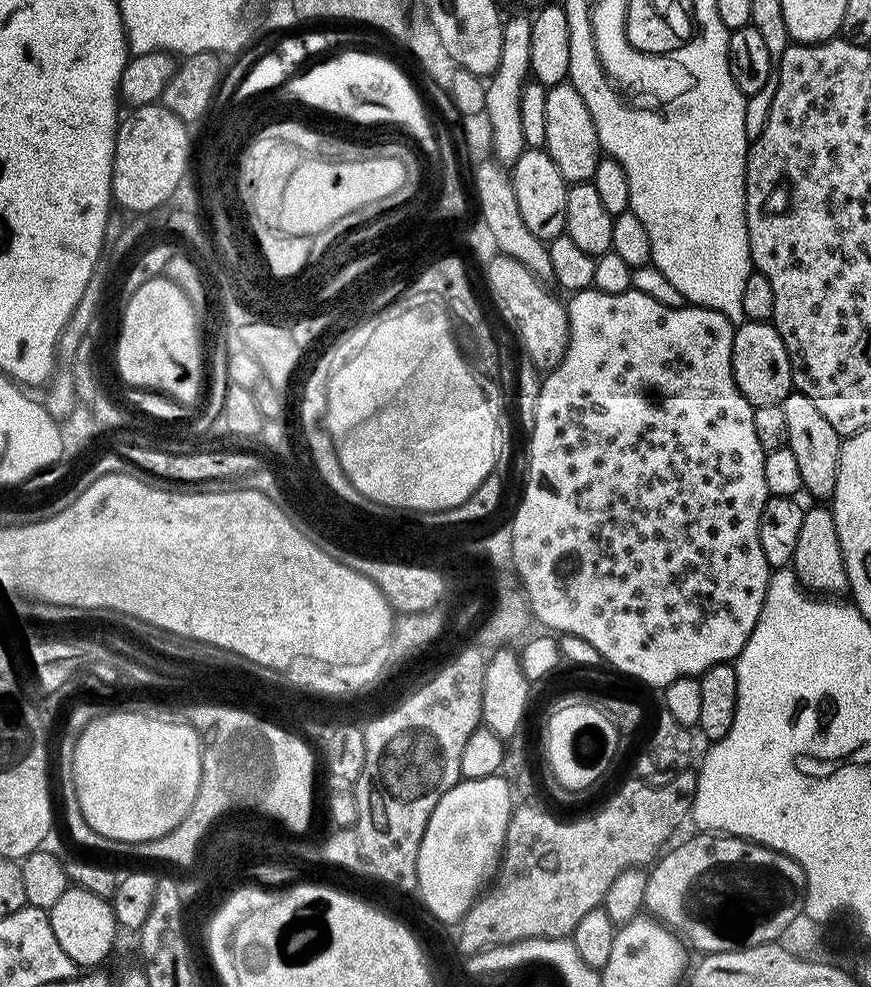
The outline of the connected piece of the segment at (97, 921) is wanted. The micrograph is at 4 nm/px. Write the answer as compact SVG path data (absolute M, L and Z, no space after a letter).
M70 886L58 902L48 912L50 924L54 926L54 936L58 938L66 954L84 970L92 970L107 958L116 944L118 925L112 913L111 903L98 898L90 890L79 886Z

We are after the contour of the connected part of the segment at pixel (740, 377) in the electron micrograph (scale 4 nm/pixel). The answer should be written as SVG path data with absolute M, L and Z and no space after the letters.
M748 320L736 328L732 347L732 373L738 390L753 406L781 405L793 391L792 363L775 324Z

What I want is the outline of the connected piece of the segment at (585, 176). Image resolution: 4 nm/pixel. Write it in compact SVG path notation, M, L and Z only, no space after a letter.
M571 82L553 84L545 94L545 140L543 151L558 166L562 178L569 185L583 184L591 181L602 157L602 149L598 142L598 134L594 130L594 118L590 118L590 110L586 110L586 102L582 102L582 94L574 90Z

